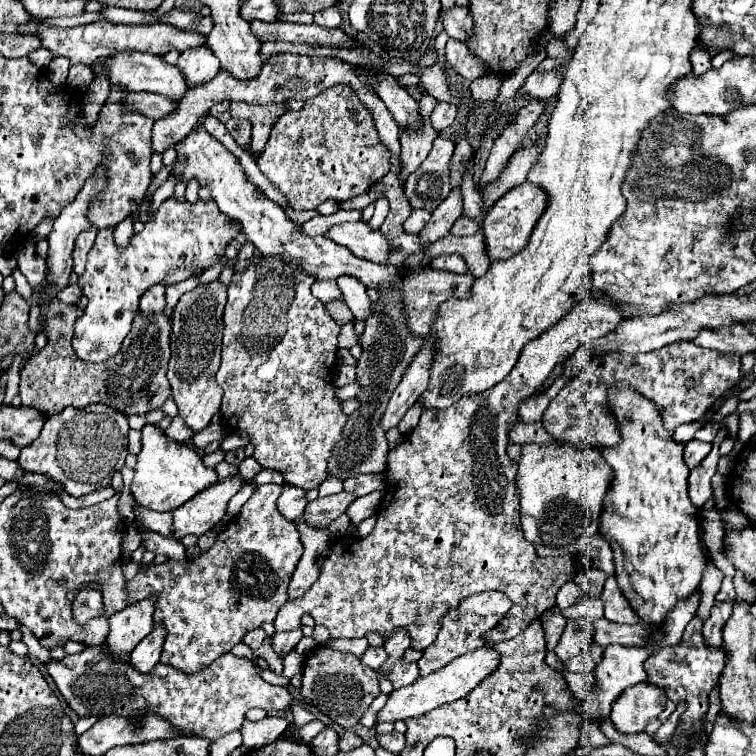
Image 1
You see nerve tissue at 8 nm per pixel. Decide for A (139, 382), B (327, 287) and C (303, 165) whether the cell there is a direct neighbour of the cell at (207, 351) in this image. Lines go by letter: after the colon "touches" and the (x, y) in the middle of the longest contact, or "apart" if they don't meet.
A: touches (169, 338)
B: apart
C: apart

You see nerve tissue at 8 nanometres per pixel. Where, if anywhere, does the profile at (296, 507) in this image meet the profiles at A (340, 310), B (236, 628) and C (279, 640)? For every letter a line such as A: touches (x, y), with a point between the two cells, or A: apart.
A: apart
B: touches (280, 511)
C: apart

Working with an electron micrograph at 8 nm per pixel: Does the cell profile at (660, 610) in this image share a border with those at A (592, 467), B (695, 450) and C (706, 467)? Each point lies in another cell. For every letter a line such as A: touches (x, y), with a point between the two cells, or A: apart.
A: touches (606, 489)
B: touches (684, 459)
C: touches (688, 491)

